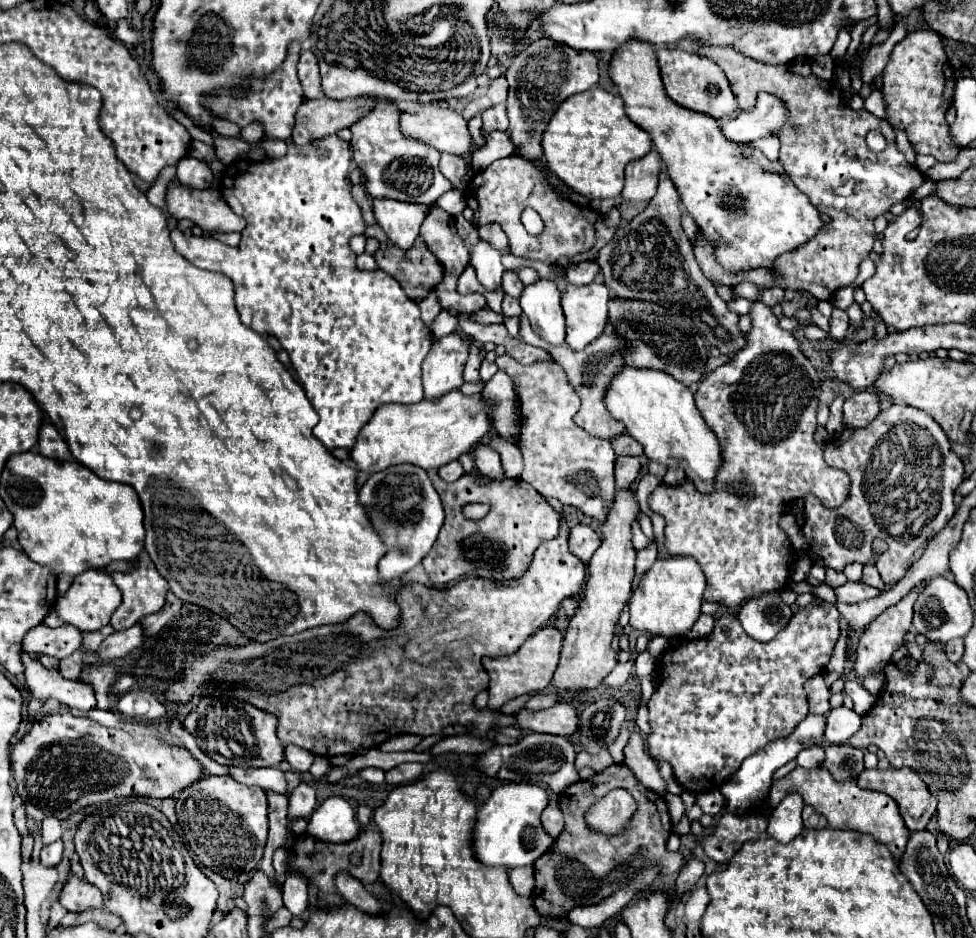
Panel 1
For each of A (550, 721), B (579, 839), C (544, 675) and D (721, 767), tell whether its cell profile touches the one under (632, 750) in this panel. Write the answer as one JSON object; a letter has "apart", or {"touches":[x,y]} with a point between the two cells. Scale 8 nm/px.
{"A":"apart","B":{"touches":[639,782]},"C":"apart","D":{"touches":[648,751]}}

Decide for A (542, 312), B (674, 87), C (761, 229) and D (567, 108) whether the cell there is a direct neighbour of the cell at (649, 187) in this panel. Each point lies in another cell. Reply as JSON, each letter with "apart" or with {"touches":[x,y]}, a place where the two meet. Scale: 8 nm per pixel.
{"A":"apart","B":"apart","C":{"touches":[660,158]},"D":{"touches":[627,164]}}

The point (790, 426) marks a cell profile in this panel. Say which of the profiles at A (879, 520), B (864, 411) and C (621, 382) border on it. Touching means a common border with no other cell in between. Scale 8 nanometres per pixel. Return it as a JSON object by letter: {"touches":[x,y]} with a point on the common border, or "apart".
{"A":{"touches":[833,467]},"B":"apart","C":{"touches":[719,445]}}

